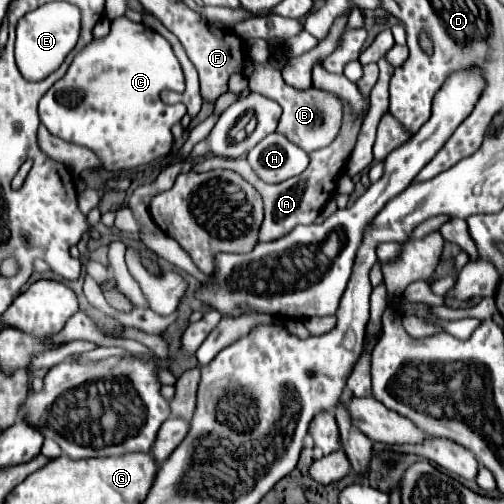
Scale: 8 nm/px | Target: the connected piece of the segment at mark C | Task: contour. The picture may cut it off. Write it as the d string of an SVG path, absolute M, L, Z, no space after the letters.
M117 17L111 21L109 35L103 39L93 39L83 51L79 51L69 65L65 77L59 79L41 97L39 117L51 135L95 151L103 169L135 169L171 153L171 127L179 123L181 117L187 113L183 103L167 105L161 101L159 95L165 89L177 93L185 91L185 77L169 41L155 33L151 27L145 27L143 23L133 23L127 17Z

